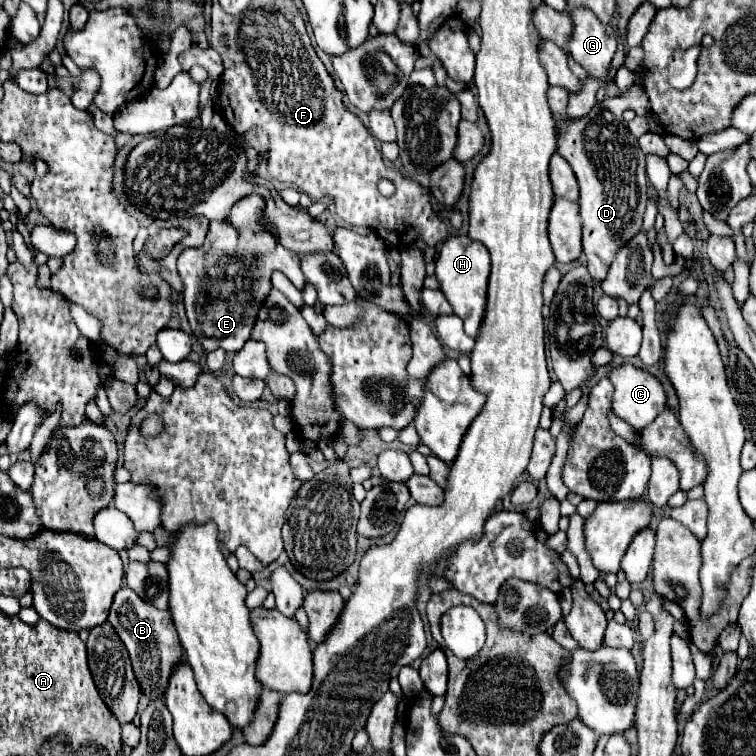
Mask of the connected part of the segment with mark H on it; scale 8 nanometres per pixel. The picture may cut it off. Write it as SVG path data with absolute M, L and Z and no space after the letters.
M450 236L442 244L442 248L436 256L436 278L440 282L440 290L444 292L446 300L454 308L454 314L464 320L466 334L472 338L476 338L480 322L484 318L488 276L490 276L490 256L488 256L488 250L484 248L484 244L480 244L476 240L468 240L466 236Z

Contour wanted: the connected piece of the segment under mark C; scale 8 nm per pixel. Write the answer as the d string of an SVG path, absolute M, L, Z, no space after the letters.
M624 364L618 368L612 368L608 374L612 386L614 386L614 396L612 396L612 410L616 416L620 416L626 424L630 424L634 430L644 430L666 406L666 394L662 384L658 382L656 376L650 372L636 368L632 364Z

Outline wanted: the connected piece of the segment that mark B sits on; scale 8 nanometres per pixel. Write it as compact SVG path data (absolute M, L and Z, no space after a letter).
M122 586L114 596L108 622L114 626L114 630L118 632L118 636L128 648L128 654L130 654L136 678L142 686L142 692L148 694L150 698L162 696L168 686L168 676L172 672L172 666L184 658L170 612L152 608L152 604L146 604L134 590Z

